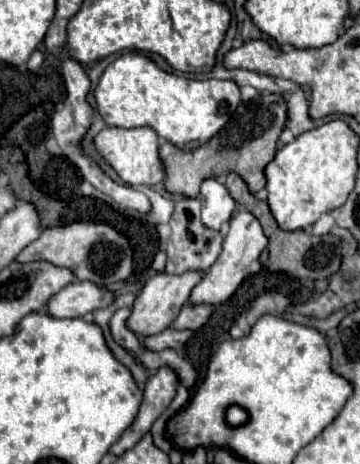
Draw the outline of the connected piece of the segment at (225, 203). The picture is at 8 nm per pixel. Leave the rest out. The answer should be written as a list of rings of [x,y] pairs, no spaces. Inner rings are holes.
[[[207,178],[201,184],[201,220],[205,226],[219,230],[223,222],[229,222],[233,210],[235,210],[235,200],[231,194],[227,194],[227,186],[219,178]]]

